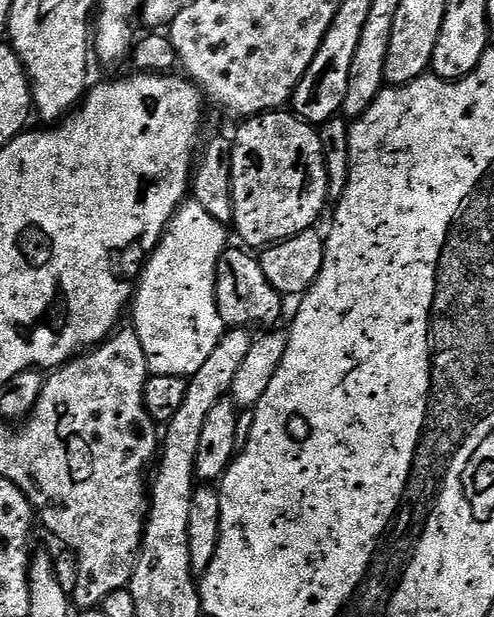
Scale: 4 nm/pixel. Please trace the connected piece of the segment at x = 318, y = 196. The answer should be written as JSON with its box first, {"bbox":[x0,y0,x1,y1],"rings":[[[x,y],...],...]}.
{"bbox":[231,110,329,250],"rings":[[[278,110],[275,112],[262,112],[260,116],[251,116],[244,121],[245,124],[234,135],[231,140],[233,157],[231,158],[231,178],[233,179],[233,222],[232,227],[237,228],[237,236],[242,245],[249,250],[264,250],[270,244],[276,244],[278,240],[289,240],[295,234],[306,232],[309,228],[314,227],[324,210],[325,204],[329,200],[329,179],[325,169],[325,155],[321,145],[320,131],[314,125],[307,123],[300,116],[289,110]]]}

